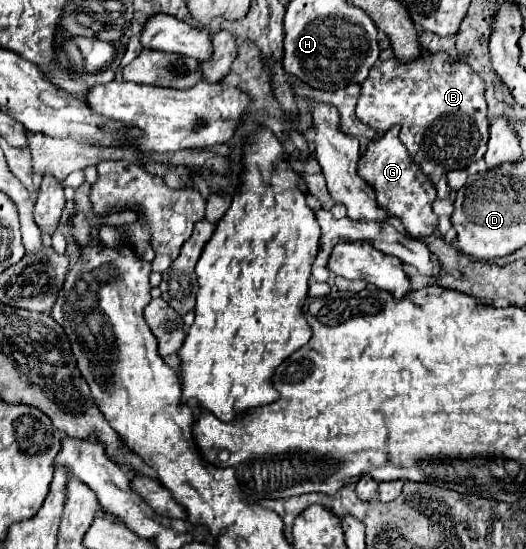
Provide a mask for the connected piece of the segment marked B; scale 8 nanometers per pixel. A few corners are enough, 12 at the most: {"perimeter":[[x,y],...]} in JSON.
{"perimeter":[[389,39],[357,117],[435,181],[481,159],[483,79]]}

